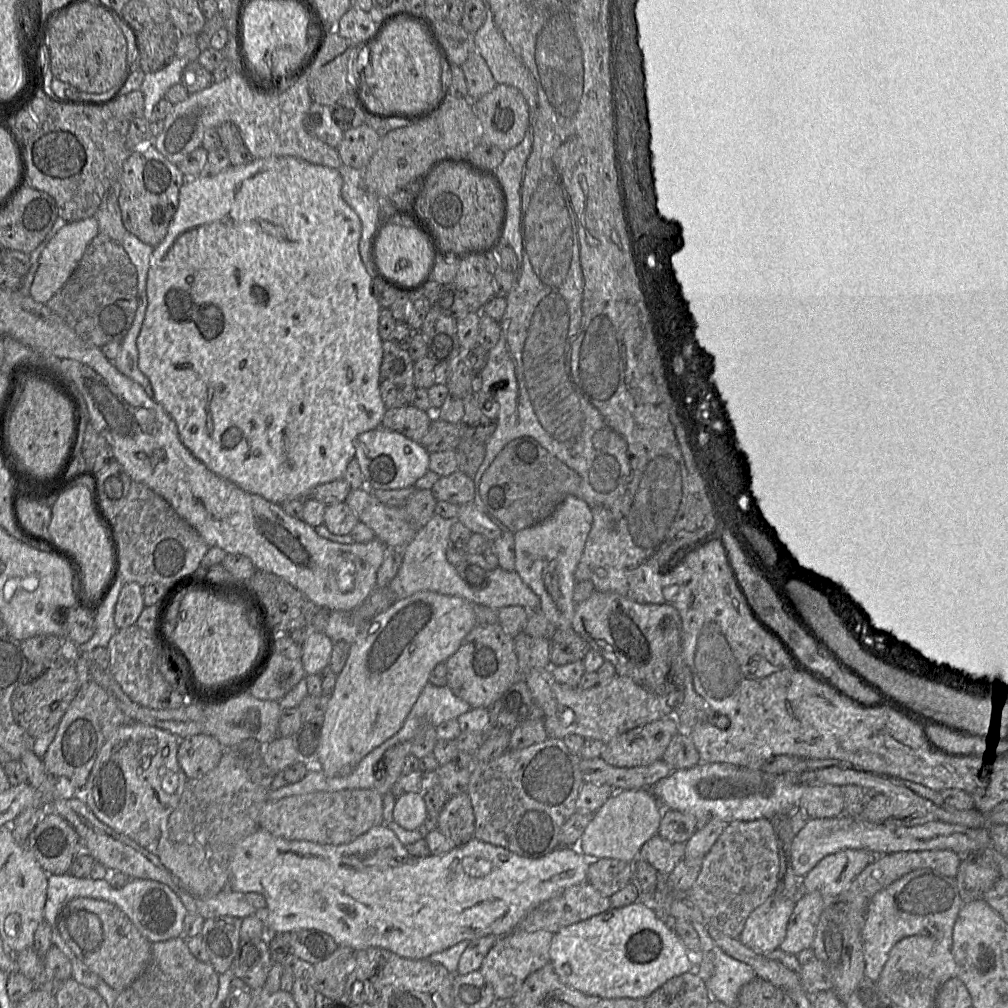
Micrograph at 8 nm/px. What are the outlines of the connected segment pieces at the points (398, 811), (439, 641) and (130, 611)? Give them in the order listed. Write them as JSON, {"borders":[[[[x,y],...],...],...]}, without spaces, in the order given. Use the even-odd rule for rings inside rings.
{"borders":[[[[407,792],[396,797],[393,819],[402,828],[417,830],[423,824],[427,813],[421,794]]],[[[419,591],[398,599],[368,621],[350,644],[348,659],[337,675],[332,695],[326,700],[320,741],[311,768],[321,769],[327,777],[344,774],[372,750],[398,733],[428,683],[434,667],[453,655],[463,638],[475,626],[472,602],[432,591]]],[[[125,583],[122,587],[114,611],[114,622],[118,629],[136,624],[144,609],[143,587],[139,584]]]]}

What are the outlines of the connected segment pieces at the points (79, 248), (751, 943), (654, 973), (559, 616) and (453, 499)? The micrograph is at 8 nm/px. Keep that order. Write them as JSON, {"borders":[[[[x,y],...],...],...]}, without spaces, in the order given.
{"borders":[[[[96,217],[68,222],[57,232],[39,257],[38,269],[29,291],[34,301],[46,304],[63,287],[78,266],[88,245],[99,233]]],[[[771,895],[748,916],[739,936],[740,942],[756,953],[769,953],[779,949],[795,901]]],[[[642,901],[561,928],[553,934],[549,955],[550,963],[563,984],[585,995],[604,999],[645,999],[669,979],[693,968],[688,950],[675,931],[666,926],[664,918],[658,916],[650,902]]],[[[566,497],[544,521],[514,533],[515,571],[540,598],[539,611],[557,628],[572,627],[575,614],[575,571],[592,526],[592,514],[583,500]]],[[[461,471],[449,476],[440,477],[433,485],[431,492],[437,501],[445,501],[456,505],[473,503],[474,480]]]]}

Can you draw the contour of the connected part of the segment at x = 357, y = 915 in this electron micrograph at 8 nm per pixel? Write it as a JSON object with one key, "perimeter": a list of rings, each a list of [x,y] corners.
{"perimeter":[[[384,824],[341,845],[286,840],[259,828],[235,846],[229,886],[234,892],[256,892],[265,898],[267,906],[261,920],[267,935],[318,930],[330,935],[338,946],[354,950],[379,947],[404,958],[424,959],[463,940],[513,932],[532,909],[566,888],[587,881],[589,863],[576,846],[557,847],[543,857],[529,859],[475,838],[443,855],[415,857]]]}

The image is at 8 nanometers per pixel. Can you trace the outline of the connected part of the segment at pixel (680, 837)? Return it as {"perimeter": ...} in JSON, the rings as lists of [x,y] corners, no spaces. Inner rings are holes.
{"perimeter":[[[668,810],[660,820],[657,835],[671,843],[686,843],[697,831],[694,815]]]}

